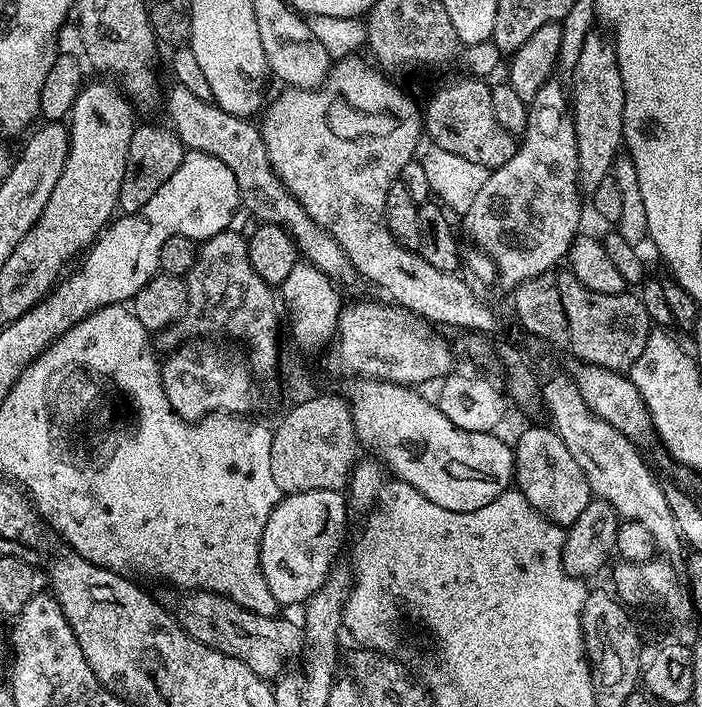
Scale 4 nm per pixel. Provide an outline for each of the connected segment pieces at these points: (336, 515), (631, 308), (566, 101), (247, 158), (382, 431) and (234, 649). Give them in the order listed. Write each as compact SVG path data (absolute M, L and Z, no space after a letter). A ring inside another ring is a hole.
M334 490L294 492L274 506L260 543L260 565L279 605L303 605L328 581L348 532L348 508L345 493Z
M571 270L563 271L556 272L556 281L558 295L562 297L562 310L566 310L567 347L572 347L577 361L627 373L634 362L638 362L638 357L646 346L646 338L654 330L646 306L640 301L639 295L632 293L631 296L631 291L598 294L598 290L582 286L582 282Z
M556 78L549 79L538 94L528 101L526 126L516 153L500 168L493 168L486 178L486 186L474 197L468 212L463 213L464 228L477 244L479 251L496 264L499 287L517 288L526 278L553 271L556 263L567 257L580 228L580 171L578 170L578 142L570 111L570 96Z
M178 83L171 85L172 90L167 91L166 102L168 114L172 121L173 131L183 142L185 149L208 153L218 158L218 162L226 162L238 182L240 199L243 207L249 208L261 224L277 224L282 226L294 238L301 257L315 268L322 270L333 282L341 285L357 283L356 267L346 258L342 246L329 232L322 230L306 210L290 194L290 190L278 178L274 166L270 166L270 154L266 150L266 142L262 142L259 127L251 119L234 114L226 114L213 101L195 97L184 86Z
M357 379L352 388L350 403L352 421L356 427L356 439L361 445L369 448L373 457L379 458L386 465L393 477L418 490L434 506L442 506L442 510L455 512L473 512L482 510L482 506L490 506L494 498L509 491L513 487L515 474L515 458L513 445L499 440L492 430L473 430L459 428L435 403L432 404L424 396L419 396L415 387L406 384L395 384L385 380Z
M199 590L189 591L187 594L180 594L174 607L176 621L198 640L226 654L230 658L238 658L258 678L269 682L276 682L276 679L284 672L288 660L303 653L306 648L304 629L299 623L292 620L283 620L280 614L274 616L263 616L252 612L248 608L238 606L226 596L219 596L217 592L202 592Z

